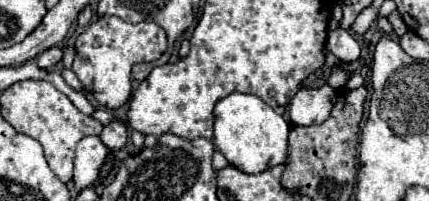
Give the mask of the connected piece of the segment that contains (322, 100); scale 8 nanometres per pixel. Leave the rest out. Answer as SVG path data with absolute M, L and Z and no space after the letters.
M332 87L300 89L288 103L288 119L292 125L324 123L332 107Z

